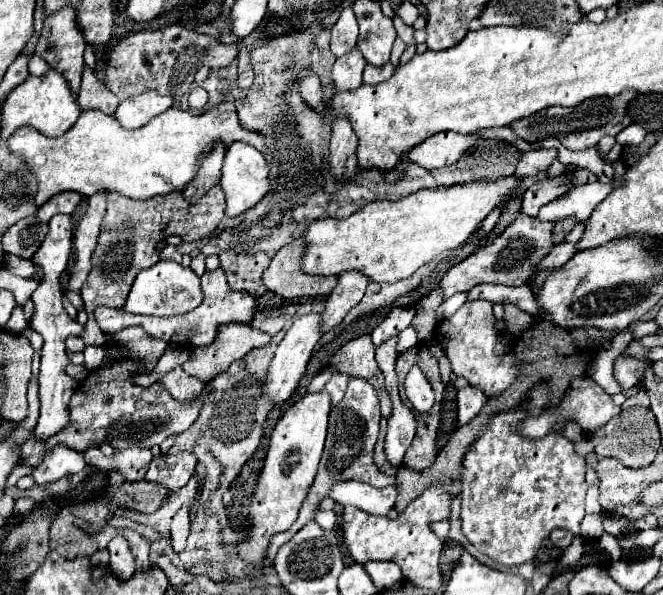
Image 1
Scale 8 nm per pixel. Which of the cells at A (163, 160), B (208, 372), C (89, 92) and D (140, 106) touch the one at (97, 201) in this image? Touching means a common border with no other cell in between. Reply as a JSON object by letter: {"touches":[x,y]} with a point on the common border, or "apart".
{"A":{"touches":[99,191]},"B":"apart","C":"apart","D":"apart"}

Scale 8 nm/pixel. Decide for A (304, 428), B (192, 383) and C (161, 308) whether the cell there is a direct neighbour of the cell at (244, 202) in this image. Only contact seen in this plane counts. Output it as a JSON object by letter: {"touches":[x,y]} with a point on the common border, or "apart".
{"A":"apart","B":"apart","C":"apart"}

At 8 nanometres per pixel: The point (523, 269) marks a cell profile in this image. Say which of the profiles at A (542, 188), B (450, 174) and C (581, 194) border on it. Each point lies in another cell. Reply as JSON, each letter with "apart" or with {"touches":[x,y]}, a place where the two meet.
{"A":{"touches":[527,214]},"B":"apart","C":{"touches":[543,220]}}

